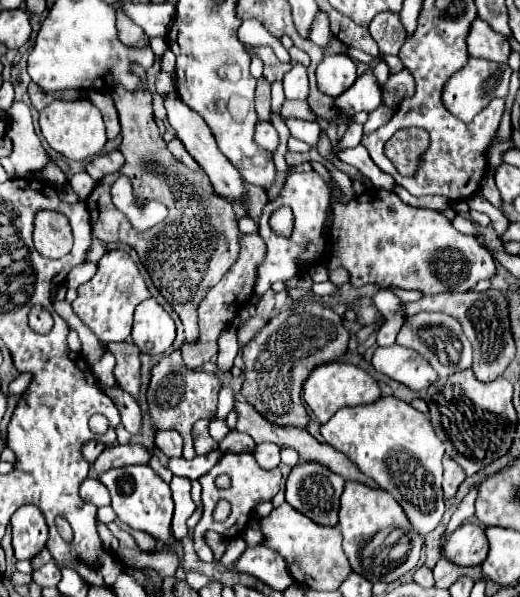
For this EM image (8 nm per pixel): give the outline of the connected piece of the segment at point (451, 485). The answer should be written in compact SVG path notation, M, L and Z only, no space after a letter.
M449 457L443 459L443 467L445 467L445 473L443 473L443 491L445 491L445 497L451 499L455 497L457 493L457 487L465 481L465 475L463 475L463 469Z

